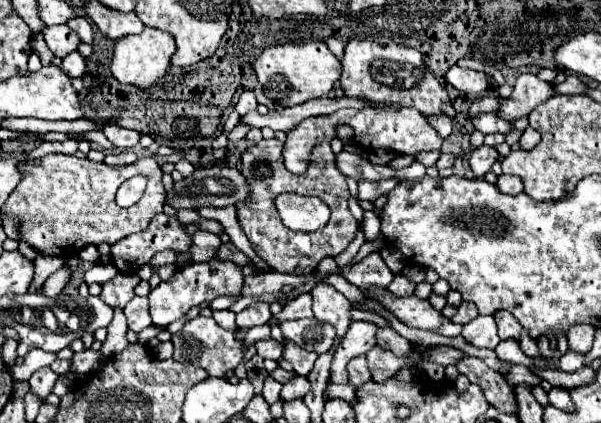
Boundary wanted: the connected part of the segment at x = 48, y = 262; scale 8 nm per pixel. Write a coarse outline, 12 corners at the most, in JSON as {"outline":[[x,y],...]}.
{"outline":[[37,255],[29,293],[41,291],[49,275],[65,265],[63,257]]}

